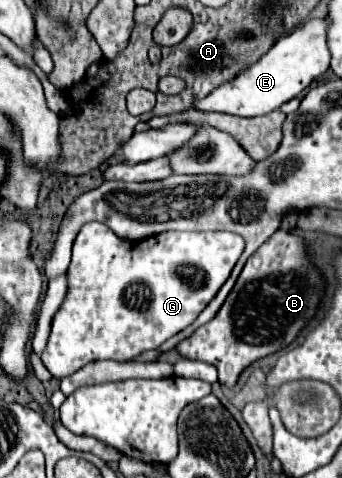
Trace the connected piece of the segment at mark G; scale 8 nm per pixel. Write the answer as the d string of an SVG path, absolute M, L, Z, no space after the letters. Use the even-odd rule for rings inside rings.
M88 222L86 226L82 226L82 230L78 232L74 246L72 246L72 262L68 266L68 292L64 302L60 304L58 312L52 318L52 330L50 330L50 338L48 344L42 352L42 362L48 368L54 378L61 379L76 372L78 368L82 368L82 362L94 362L94 360L130 360L138 354L142 354L144 350L152 350L156 346L160 346L164 340L168 340L170 336L174 336L178 330L186 328L188 324L192 324L196 320L196 316L206 308L206 304L216 296L216 292L220 290L220 286L228 280L234 264L238 262L240 254L244 250L244 238L234 234L234 232L162 232L156 236L150 236L146 240L140 242L132 242L132 240L122 240L118 238L106 224L102 222Z

